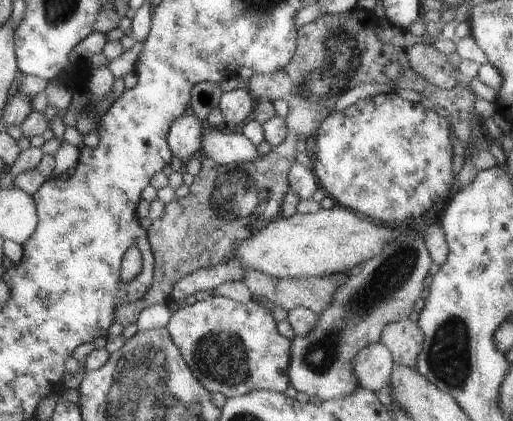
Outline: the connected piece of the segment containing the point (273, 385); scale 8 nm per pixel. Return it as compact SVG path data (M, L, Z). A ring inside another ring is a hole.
M216 295L202 302L195 300L190 306L173 312L166 328L193 375L211 393L221 393L229 399L259 390L285 393L289 388L288 367L291 363L292 341L279 334L272 312L255 298L247 303L239 303Z

